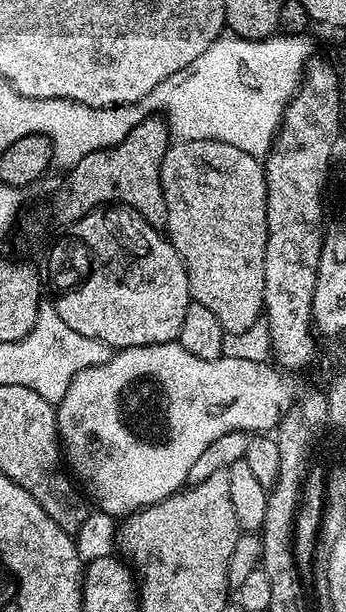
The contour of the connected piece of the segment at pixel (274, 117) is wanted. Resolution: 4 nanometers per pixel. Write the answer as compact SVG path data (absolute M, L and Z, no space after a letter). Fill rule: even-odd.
M223 32L211 44L208 52L196 56L192 64L168 76L168 80L161 82L144 101L135 102L132 106L89 106L67 98L46 98L46 106L42 106L42 126L46 126L44 137L50 141L53 161L59 162L63 168L69 168L92 152L120 144L124 136L128 136L128 132L136 128L136 124L148 117L146 105L150 105L166 110L162 112L171 131L185 141L216 140L232 144L232 148L240 148L240 152L248 152L248 156L262 160L270 153L286 106L298 91L298 85L302 83L302 72L315 53L313 50L314 42L306 34L279 32L273 38L244 40L235 34Z

